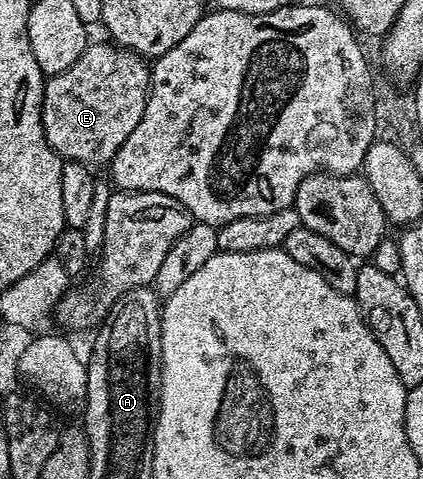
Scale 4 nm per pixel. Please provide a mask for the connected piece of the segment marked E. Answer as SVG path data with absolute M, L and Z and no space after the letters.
M89 43L80 58L70 67L66 67L66 71L53 73L45 80L40 122L48 146L64 161L77 161L89 167L107 166L118 151L118 147L122 147L122 143L130 139L130 131L138 127L142 111L146 111L150 84L149 62L140 58L134 51L121 49L115 43L107 44Z

